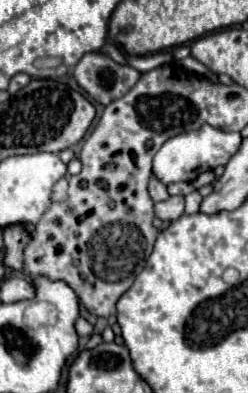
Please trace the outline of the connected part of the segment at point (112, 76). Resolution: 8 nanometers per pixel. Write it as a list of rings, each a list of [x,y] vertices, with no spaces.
[[[86,53],[76,65],[74,77],[94,101],[108,105],[114,99],[124,97],[124,93],[128,93],[128,89],[132,89],[132,85],[138,81],[140,73],[132,67],[114,63],[104,53]]]

